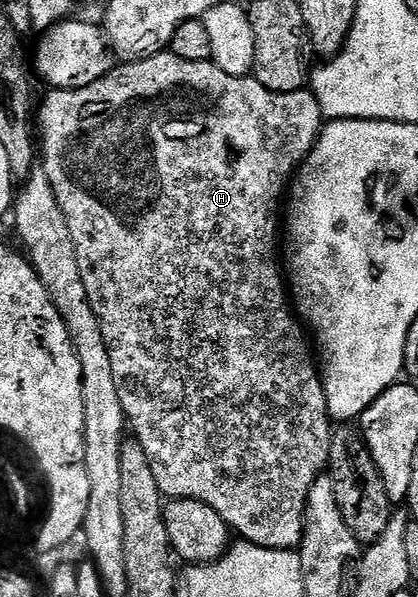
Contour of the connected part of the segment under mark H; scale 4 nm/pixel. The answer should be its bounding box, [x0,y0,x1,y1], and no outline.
[38,50,334,549]

